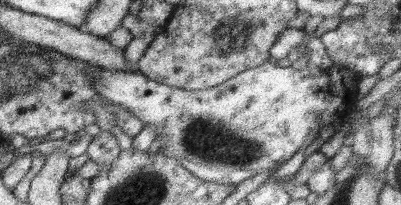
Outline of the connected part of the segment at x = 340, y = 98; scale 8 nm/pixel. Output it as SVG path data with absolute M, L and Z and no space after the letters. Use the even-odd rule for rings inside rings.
M267 61L266 63L260 64L255 68L249 68L240 72L237 76L230 78L229 80L221 83L217 86L205 89L205 90L194 90L188 91L187 89L177 88L167 84L161 84L159 81L151 80L148 76L145 76L141 72L132 71L117 71L117 70L97 70L95 74L95 90L99 95L103 95L107 100L114 104L121 105L132 112L145 126L157 126L156 138L163 139L163 144L159 151L164 153L164 156L175 158L181 167L187 168L188 172L191 172L194 176L197 176L200 180L205 180L206 182L213 182L218 184L233 185L235 188L248 178L252 178L257 174L265 173L285 165L293 156L297 154L299 150L303 149L305 142L307 142L308 136L316 137L315 141L310 144L307 149L315 149L319 143L329 136L333 136L335 133L336 125L341 126L344 122L350 122L350 109L355 110L355 93L360 77L357 76L355 71L345 67L343 63L333 63L330 67L323 70L323 73L319 74L317 77L311 76L309 68L295 69L293 67L281 67L278 64L271 63Z

